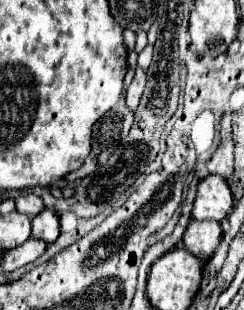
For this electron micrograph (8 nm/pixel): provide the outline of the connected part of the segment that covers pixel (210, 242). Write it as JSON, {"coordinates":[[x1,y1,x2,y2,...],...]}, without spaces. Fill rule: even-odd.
{"coordinates":[[192,219,184,233,184,247,202,261,208,261,222,239,220,223]]}

